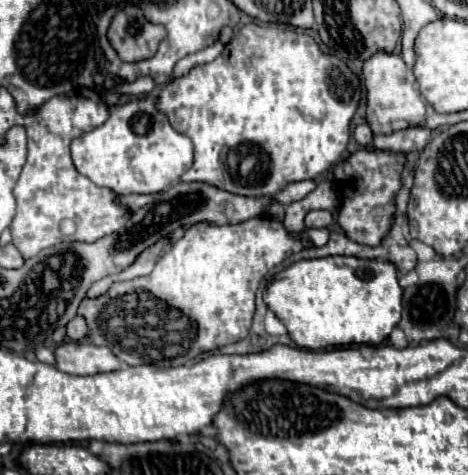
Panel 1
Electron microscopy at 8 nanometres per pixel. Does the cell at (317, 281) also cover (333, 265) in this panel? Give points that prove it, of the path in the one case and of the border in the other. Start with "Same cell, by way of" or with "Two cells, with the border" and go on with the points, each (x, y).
Same cell, by way of (325, 273)

